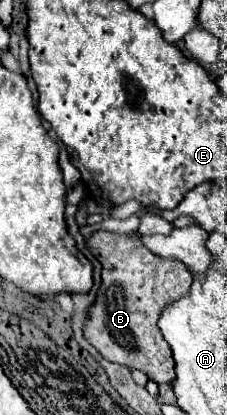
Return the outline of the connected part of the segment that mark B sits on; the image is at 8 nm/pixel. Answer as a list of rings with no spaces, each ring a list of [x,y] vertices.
[[[95,231],[87,239],[87,249],[93,255],[97,255],[103,269],[101,269],[99,293],[95,297],[95,303],[87,309],[89,317],[87,317],[87,323],[83,325],[85,339],[103,355],[103,359],[127,365],[131,369],[139,369],[155,383],[167,383],[167,381],[175,379],[173,351],[169,349],[167,341],[163,339],[163,335],[157,327],[157,321],[169,303],[173,303],[189,293],[189,287],[193,283],[193,275],[187,271],[187,267],[183,263],[161,259],[155,253],[151,253],[139,239],[129,239],[119,233]]]

